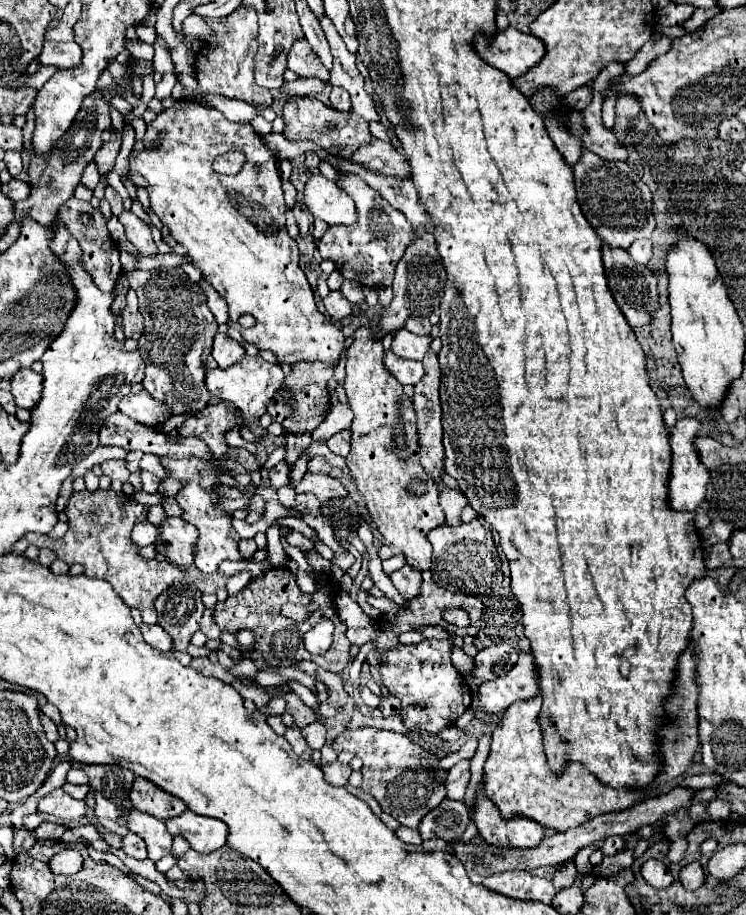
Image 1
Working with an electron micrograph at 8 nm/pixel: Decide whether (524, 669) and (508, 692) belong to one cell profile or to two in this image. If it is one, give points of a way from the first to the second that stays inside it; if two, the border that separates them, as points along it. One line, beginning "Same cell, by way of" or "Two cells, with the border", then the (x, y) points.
Same cell, by way of (513, 686), (510, 695)

